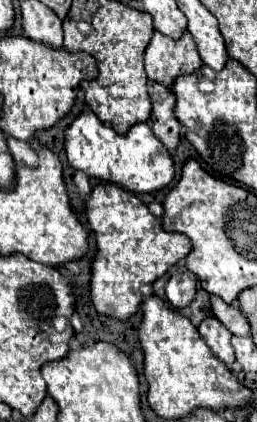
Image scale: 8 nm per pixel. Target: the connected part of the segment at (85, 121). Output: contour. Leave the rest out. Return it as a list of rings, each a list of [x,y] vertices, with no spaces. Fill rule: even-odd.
[[[86,110],[66,130],[64,146],[66,146],[68,162],[74,170],[80,170],[90,178],[114,182],[124,190],[136,194],[152,194],[164,190],[174,180],[176,174],[170,152],[154,136],[154,132],[146,122],[132,126],[126,136],[120,136],[112,130],[112,126],[100,122],[94,112]]]

